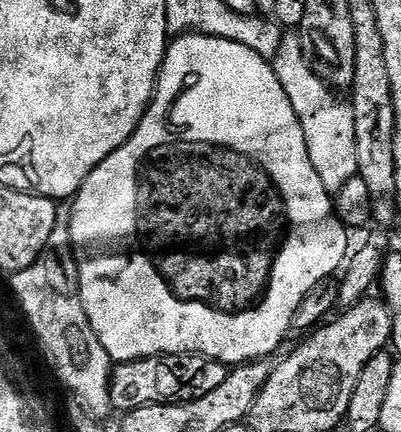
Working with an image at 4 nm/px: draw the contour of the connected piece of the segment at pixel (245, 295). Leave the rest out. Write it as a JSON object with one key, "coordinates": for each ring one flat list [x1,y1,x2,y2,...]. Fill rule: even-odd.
{"coordinates":[[193,33,177,36,167,46,154,97,130,140,82,182,70,207,70,233,70,246,78,259,78,288,84,313,88,313,100,345,104,345,115,364,157,355,203,355,227,365,265,360,285,341,286,334,291,334,294,315,306,294,317,283,327,282,333,276,330,274,347,262,351,250,348,229,334,213,331,192,324,189,316,169,312,169,296,109,292,109,292,101,288,101,288,93,284,93,284,85,280,85,273,66,252,53,252,49,236,45,236,41]]}

